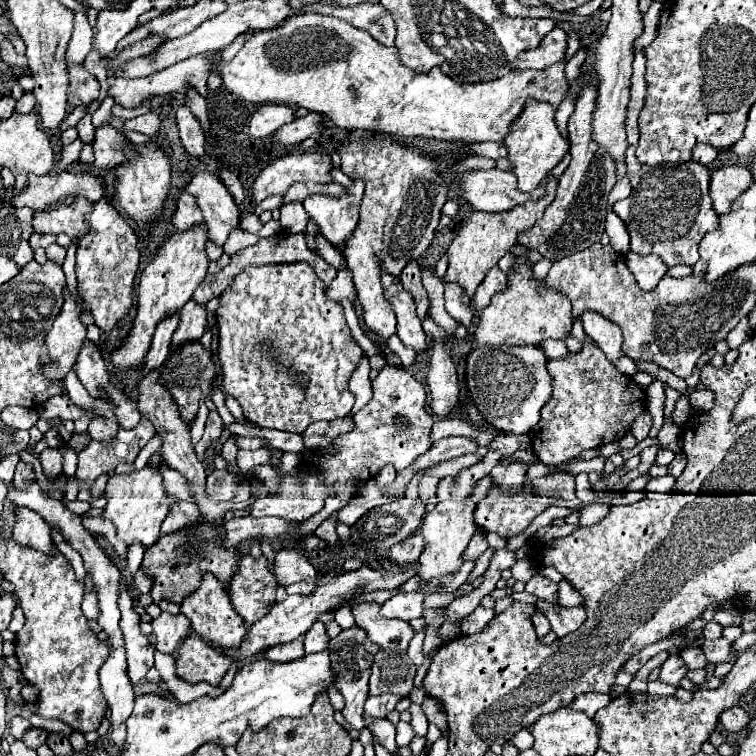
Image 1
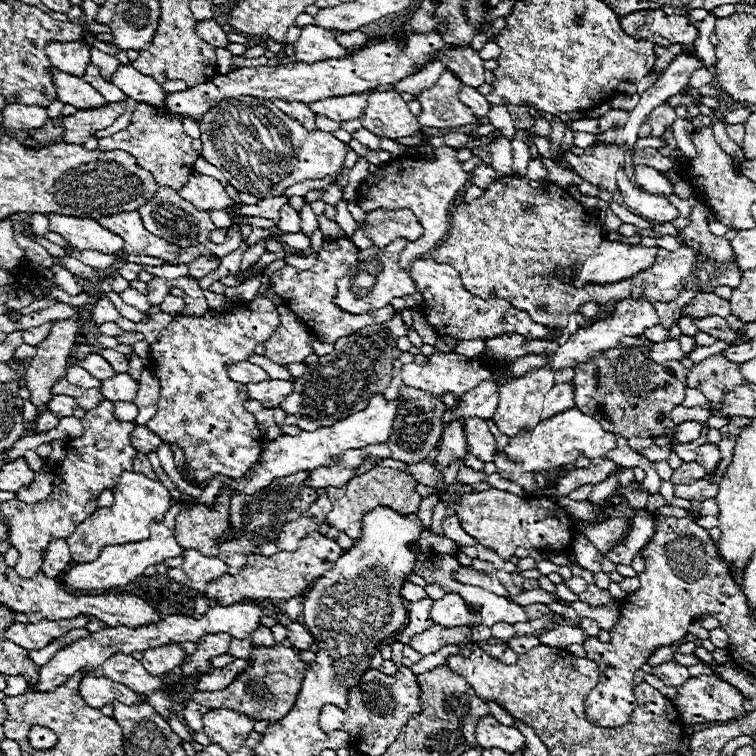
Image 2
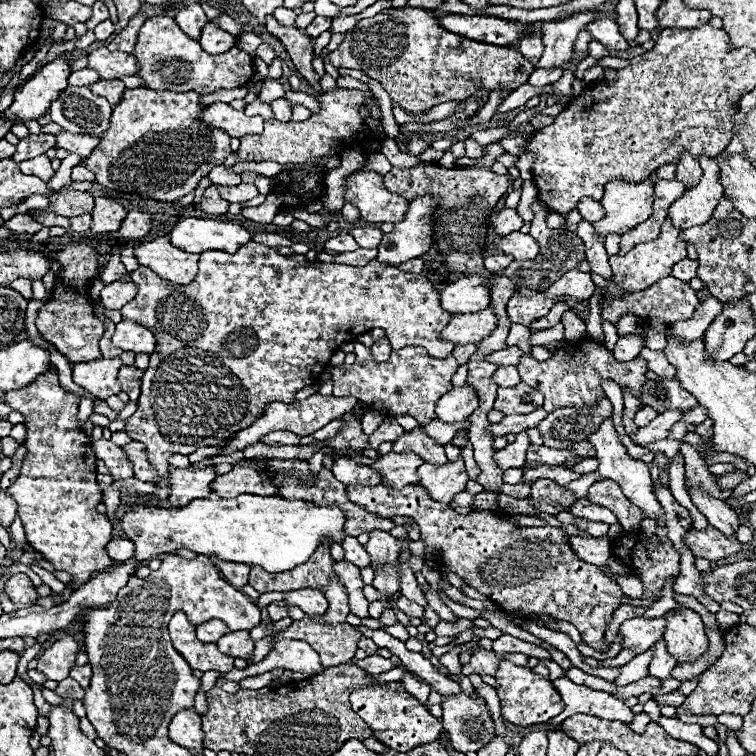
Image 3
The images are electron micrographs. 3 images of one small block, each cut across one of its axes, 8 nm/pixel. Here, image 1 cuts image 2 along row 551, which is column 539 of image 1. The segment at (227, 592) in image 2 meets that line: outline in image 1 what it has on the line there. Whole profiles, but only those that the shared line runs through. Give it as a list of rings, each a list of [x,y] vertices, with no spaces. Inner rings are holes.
[[[516,258],[514,272],[510,274],[510,286],[506,292],[498,292],[492,296],[490,304],[480,312],[478,324],[474,328],[472,338],[472,350],[482,346],[526,346],[526,344],[540,344],[540,340],[546,338],[564,338],[570,334],[572,326],[572,304],[566,296],[560,292],[548,292],[542,290],[538,294],[540,280],[530,276],[530,264],[526,264],[524,258]]]

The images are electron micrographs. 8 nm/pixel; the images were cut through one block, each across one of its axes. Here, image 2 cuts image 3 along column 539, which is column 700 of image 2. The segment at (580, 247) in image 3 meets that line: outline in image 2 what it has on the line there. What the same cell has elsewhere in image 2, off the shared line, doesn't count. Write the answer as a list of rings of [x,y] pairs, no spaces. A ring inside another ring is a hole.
[[[698,202],[692,212],[690,212],[690,226],[686,226],[682,230],[682,234],[678,234],[678,240],[684,242],[684,240],[696,240],[700,242],[702,250],[700,250],[700,256],[696,258],[694,262],[694,270],[692,274],[686,278],[684,282],[684,290],[692,290],[692,292],[714,292],[718,286],[730,286],[730,288],[738,288],[740,286],[740,276],[742,272],[738,270],[738,266],[734,264],[734,252],[730,248],[730,242],[726,238],[718,238],[714,236],[710,230],[708,230],[708,206]]]

